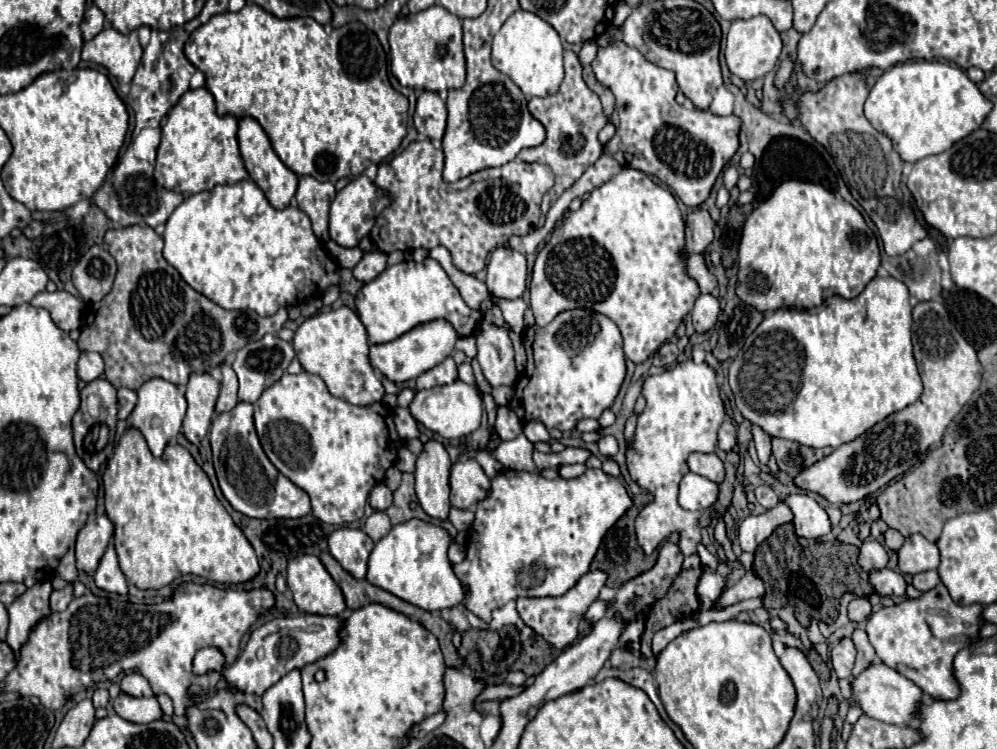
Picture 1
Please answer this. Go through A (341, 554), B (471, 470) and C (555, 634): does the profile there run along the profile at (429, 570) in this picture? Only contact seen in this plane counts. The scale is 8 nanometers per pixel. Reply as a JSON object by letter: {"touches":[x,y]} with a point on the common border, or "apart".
{"A":{"touches":[367,560]},"B":"apart","C":"apart"}

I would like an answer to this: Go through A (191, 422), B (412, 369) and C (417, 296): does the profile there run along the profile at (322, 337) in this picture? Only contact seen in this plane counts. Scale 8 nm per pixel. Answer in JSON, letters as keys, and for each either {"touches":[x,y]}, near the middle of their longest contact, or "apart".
{"A":"apart","B":{"touches":[371,364]},"C":{"touches":[363,324]}}

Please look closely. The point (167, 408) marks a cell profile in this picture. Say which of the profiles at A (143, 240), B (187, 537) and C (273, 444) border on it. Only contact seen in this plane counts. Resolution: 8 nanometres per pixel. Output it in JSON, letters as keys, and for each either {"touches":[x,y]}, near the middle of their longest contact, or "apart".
{"A":{"touches":[161,378]},"B":{"touches":[147,443]},"C":"apart"}

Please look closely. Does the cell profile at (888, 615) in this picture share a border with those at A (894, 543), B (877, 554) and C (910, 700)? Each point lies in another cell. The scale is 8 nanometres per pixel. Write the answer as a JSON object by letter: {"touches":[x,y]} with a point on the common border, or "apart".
{"A":"apart","B":"apart","C":{"touches":[901,674]}}

